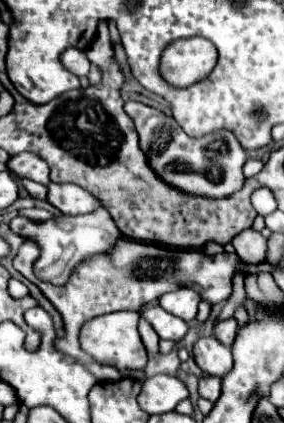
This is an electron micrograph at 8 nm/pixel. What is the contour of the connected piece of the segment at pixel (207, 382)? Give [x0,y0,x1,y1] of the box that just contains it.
[199,377,221,403]

